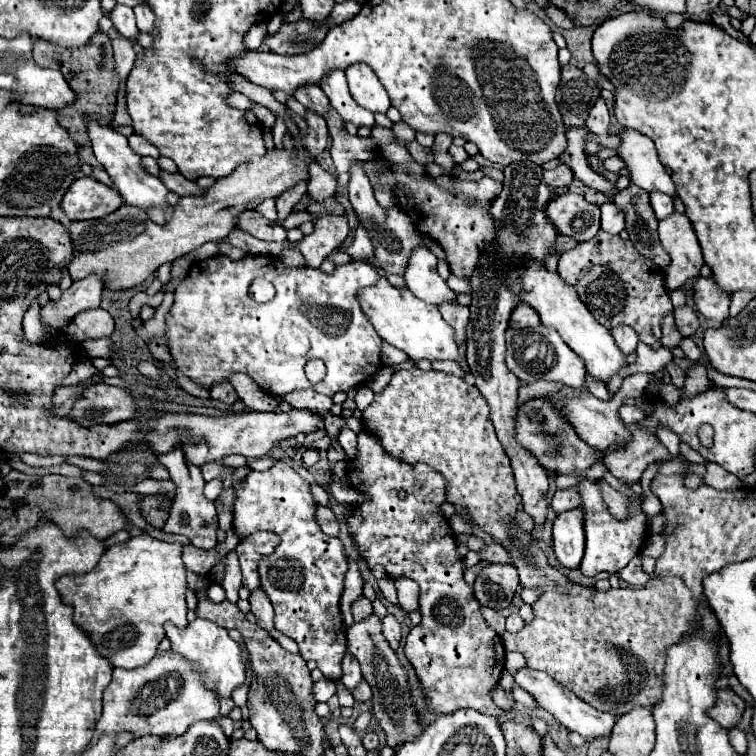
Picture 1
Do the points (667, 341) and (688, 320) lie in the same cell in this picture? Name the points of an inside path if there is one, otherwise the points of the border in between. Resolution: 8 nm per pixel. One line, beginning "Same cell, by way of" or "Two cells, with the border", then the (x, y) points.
Two cells, with the border (673, 312), (676, 327), (678, 328), (678, 331), (680, 331), (680, 333), (683, 335), (683, 337)

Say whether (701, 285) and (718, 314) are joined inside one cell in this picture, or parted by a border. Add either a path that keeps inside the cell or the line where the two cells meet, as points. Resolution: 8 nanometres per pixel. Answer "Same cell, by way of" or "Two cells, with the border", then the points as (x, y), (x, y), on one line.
Same cell, by way of (710, 308)

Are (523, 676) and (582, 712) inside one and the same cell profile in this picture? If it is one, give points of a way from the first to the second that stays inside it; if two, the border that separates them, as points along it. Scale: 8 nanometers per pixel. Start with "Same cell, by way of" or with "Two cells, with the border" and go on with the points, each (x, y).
Same cell, by way of (552, 693)

